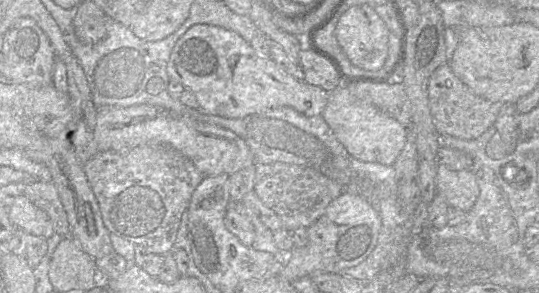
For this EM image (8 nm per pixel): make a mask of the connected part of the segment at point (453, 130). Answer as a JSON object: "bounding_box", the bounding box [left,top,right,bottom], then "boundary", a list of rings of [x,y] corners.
{"bounding_box":[429,63,503,140],"boundary":[[[449,63],[438,67],[429,80],[429,105],[434,125],[440,135],[464,140],[481,136],[496,121],[503,105],[490,102],[473,93],[454,73]]]}

